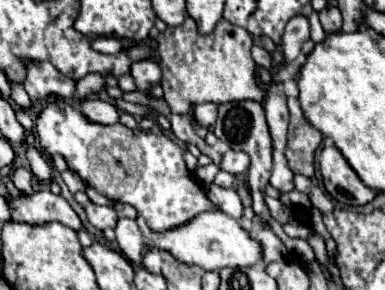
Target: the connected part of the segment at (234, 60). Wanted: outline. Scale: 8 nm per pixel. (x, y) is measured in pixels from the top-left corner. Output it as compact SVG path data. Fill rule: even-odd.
M186 16L184 24L168 26L164 32L156 34L156 50L160 58L162 70L162 90L164 102L174 114L188 114L192 104L198 102L234 102L234 100L256 100L262 102L264 90L256 80L256 64L250 56L252 36L230 24L228 20L220 20L210 34L202 34L196 28L196 22Z

